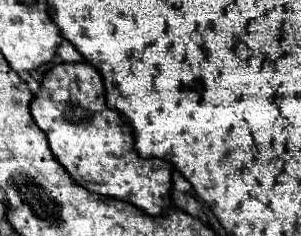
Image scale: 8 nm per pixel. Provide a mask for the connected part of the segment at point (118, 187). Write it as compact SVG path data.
M58 64L54 66L42 80L40 92L32 100L32 118L44 130L48 138L48 146L56 162L72 176L76 184L86 188L88 192L96 192L100 196L118 198L124 202L134 204L136 208L144 210L150 216L164 216L164 212L172 206L170 190L172 190L172 164L160 158L140 158L134 150L134 134L132 126L122 120L122 116L108 108L104 84L100 72L88 64Z

